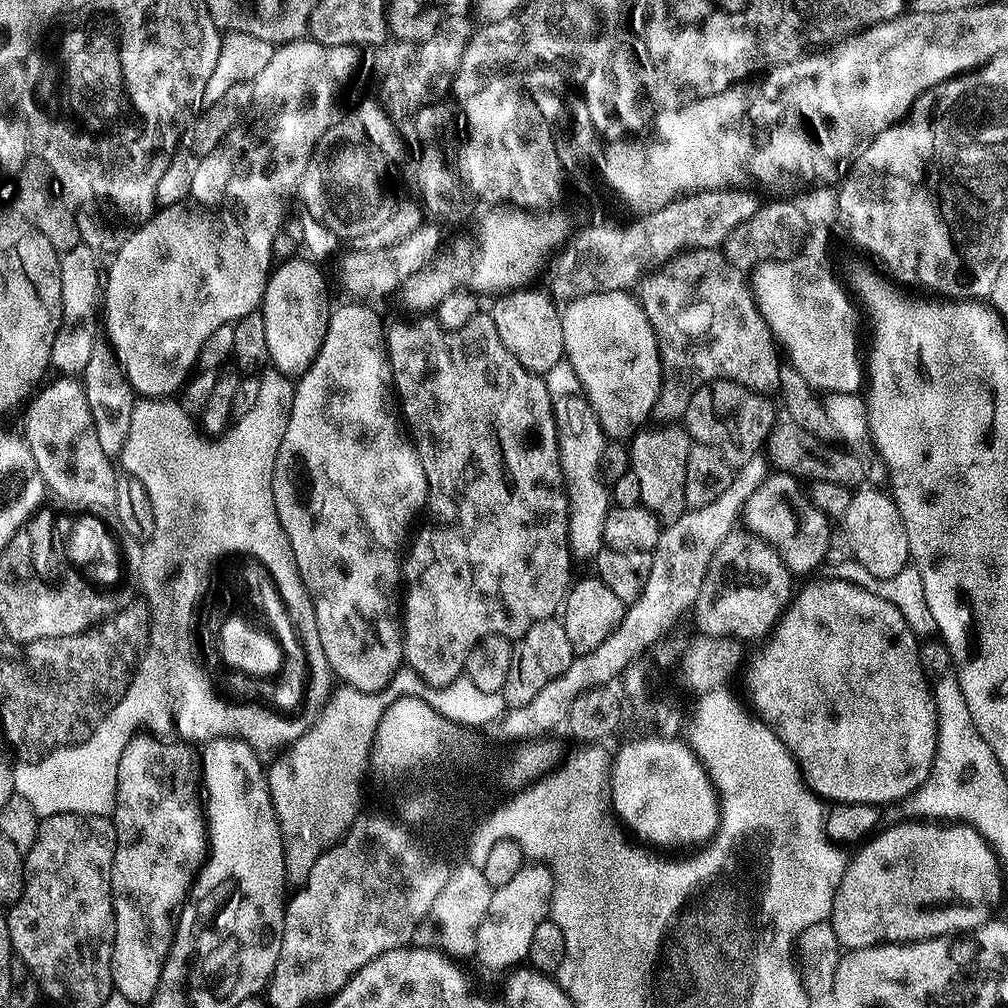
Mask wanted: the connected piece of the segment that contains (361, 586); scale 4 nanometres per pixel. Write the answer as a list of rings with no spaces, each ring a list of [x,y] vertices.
[[[348,302],[341,308],[333,307],[328,317],[326,338],[318,350],[312,365],[305,370],[303,376],[295,381],[296,393],[294,406],[290,410],[290,418],[286,426],[286,434],[282,434],[278,454],[272,471],[272,493],[274,506],[278,518],[282,522],[282,530],[290,538],[290,546],[294,550],[296,570],[300,572],[302,582],[306,586],[312,605],[316,611],[318,634],[322,642],[322,650],[328,659],[328,667],[337,681],[347,687],[357,688],[359,692],[378,692],[391,682],[392,676],[402,667],[404,660],[404,641],[402,628],[392,615],[398,612],[398,592],[402,584],[402,549],[405,547],[404,535],[408,532],[408,523],[412,516],[416,516],[428,503],[428,479],[422,470],[422,462],[418,458],[415,447],[407,435],[402,431],[401,421],[398,419],[397,409],[388,401],[390,396],[390,365],[386,351],[386,328],[380,325],[380,316],[375,307],[364,302]]]

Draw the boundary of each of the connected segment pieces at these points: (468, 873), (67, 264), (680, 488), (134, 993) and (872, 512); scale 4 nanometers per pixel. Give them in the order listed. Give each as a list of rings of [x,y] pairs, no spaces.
[[[461,862],[457,868],[453,867],[442,892],[416,927],[415,947],[432,948],[449,958],[475,957],[478,926],[482,926],[482,918],[486,918],[486,910],[490,910],[493,891],[490,882],[486,882],[486,874],[482,874],[480,868],[467,862]]]
[[[83,242],[74,246],[74,250],[63,253],[60,256],[60,282],[62,284],[62,314],[60,315],[60,329],[56,331],[54,346],[52,347],[53,369],[57,368],[57,373],[79,377],[86,370],[86,364],[90,359],[90,352],[98,339],[98,295],[102,286],[102,278],[96,274],[97,253],[92,251],[90,246]]]
[[[652,426],[649,432],[640,430],[630,440],[630,470],[638,474],[638,487],[642,489],[640,504],[649,508],[661,525],[667,526],[678,522],[678,518],[686,511],[684,502],[684,486],[686,484],[686,454],[690,454],[690,446],[694,443],[687,431],[680,426]]]
[[[133,738],[126,750],[122,750],[122,758],[118,762],[116,806],[110,813],[110,819],[116,826],[112,863],[112,986],[122,998],[130,998],[130,1002],[138,1006],[148,1006],[152,1003],[164,963],[172,949],[180,910],[192,890],[192,881],[204,863],[210,845],[202,792],[198,787],[198,756],[196,760],[195,754],[188,749],[191,747],[184,742],[163,744],[160,740],[140,739]]]
[[[876,486],[855,489],[842,527],[850,538],[854,560],[866,566],[878,579],[894,578],[894,574],[910,564],[906,526],[902,526],[902,514],[898,514],[898,506],[887,491]]]

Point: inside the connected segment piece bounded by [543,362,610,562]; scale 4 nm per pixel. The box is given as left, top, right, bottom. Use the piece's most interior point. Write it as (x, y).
(579, 440)

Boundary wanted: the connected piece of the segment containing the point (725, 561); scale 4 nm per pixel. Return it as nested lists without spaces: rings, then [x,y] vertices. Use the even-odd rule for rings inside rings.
[[[733,530],[718,546],[702,578],[694,605],[697,629],[705,636],[731,636],[741,642],[767,637],[794,595],[792,580],[793,573],[766,541],[750,531]]]

